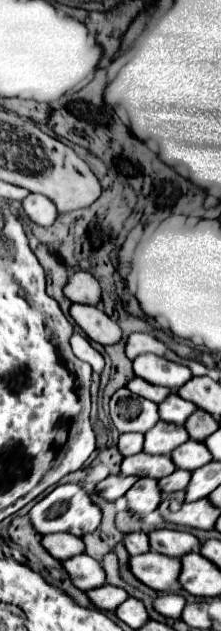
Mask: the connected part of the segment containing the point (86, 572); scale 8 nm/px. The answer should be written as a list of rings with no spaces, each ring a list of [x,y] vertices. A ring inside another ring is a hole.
[[[80,553],[76,557],[66,559],[62,563],[62,567],[70,575],[72,585],[78,587],[80,591],[96,589],[96,587],[106,583],[106,573],[104,573],[102,565],[96,559],[92,559],[90,555],[86,555],[86,553]]]

